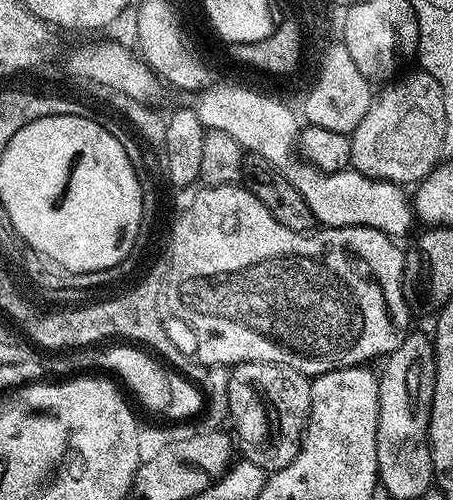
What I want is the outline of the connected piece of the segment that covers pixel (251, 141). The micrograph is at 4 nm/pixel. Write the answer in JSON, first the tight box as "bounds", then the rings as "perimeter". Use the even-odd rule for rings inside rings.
{"bounds":[195,85,414,239],"perimeter":[[[215,85],[199,96],[200,105],[195,106],[205,130],[216,130],[232,136],[244,151],[257,153],[266,159],[304,196],[313,218],[321,226],[329,229],[370,227],[393,239],[400,239],[403,233],[411,231],[414,205],[399,184],[368,178],[351,167],[337,173],[324,173],[302,159],[298,152],[302,125],[287,103],[276,97],[267,97],[256,89],[243,89],[240,85]]]}

